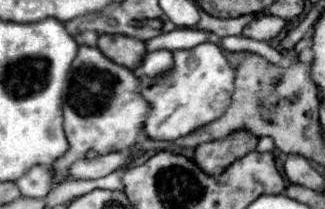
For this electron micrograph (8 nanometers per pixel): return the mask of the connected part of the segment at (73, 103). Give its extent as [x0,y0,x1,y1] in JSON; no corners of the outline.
[52,45,148,177]

